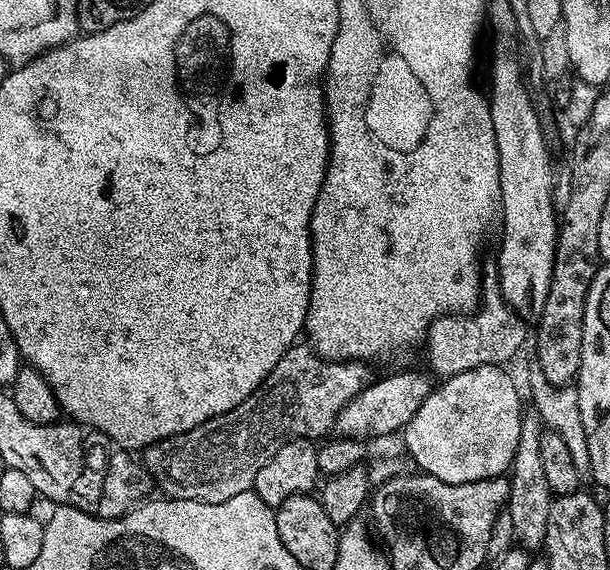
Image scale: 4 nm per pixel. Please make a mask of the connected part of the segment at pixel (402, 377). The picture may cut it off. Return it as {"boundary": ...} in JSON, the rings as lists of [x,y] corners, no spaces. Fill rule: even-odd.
{"boundary":[[[392,373],[381,381],[373,380],[361,393],[354,395],[346,407],[342,407],[334,426],[335,432],[342,437],[357,439],[384,437],[387,433],[399,434],[414,417],[414,411],[418,411],[418,407],[432,394],[433,378],[424,373]]]}

